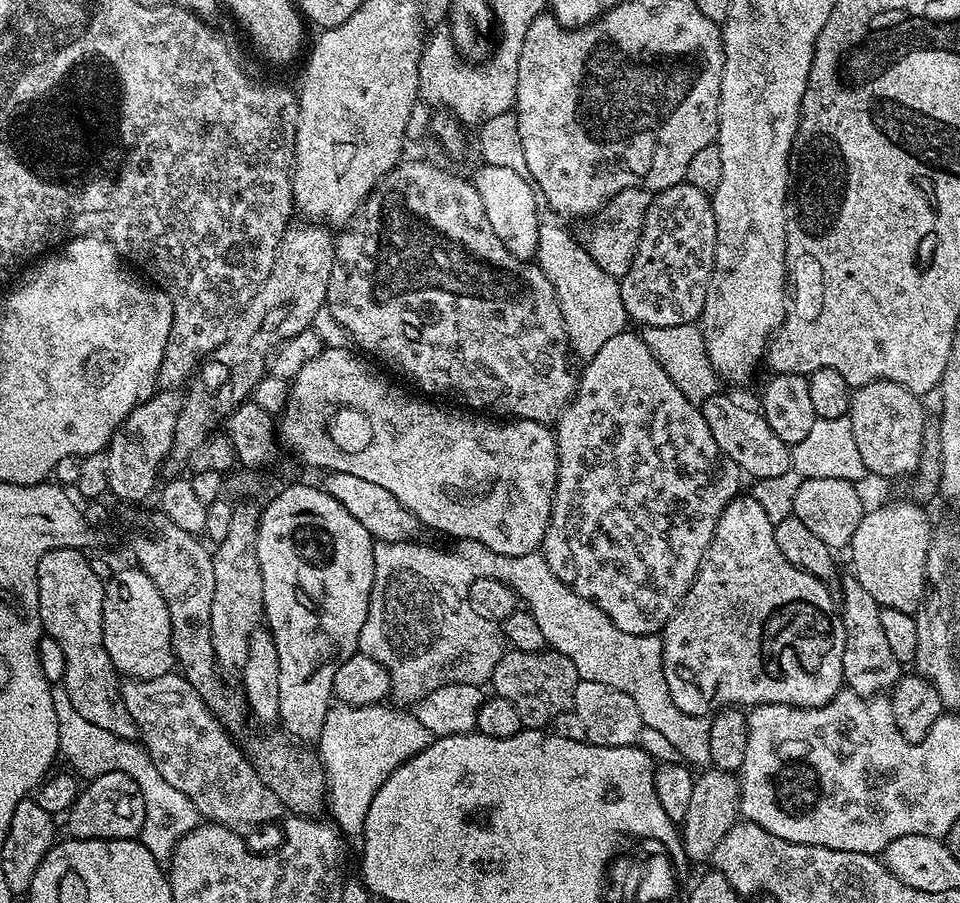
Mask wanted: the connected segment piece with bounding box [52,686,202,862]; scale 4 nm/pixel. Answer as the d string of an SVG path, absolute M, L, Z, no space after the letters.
M62 686L52 689L54 698L54 714L58 714L58 738L60 739L59 755L68 759L67 766L73 773L84 778L121 772L130 774L138 782L138 790L142 790L142 798L146 802L146 822L142 822L142 830L138 837L140 843L154 854L154 858L161 862L171 861L172 852L178 842L190 830L194 830L202 822L202 817L194 802L182 794L182 790L174 790L166 778L158 771L158 766L150 758L143 744L136 740L118 738L118 734L110 734L110 730L102 730L102 726L94 726L94 722L86 722L78 710L68 708L70 694L64 696L66 690Z

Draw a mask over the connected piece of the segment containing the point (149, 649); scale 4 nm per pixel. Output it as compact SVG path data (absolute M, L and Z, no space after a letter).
M138 566L116 570L104 586L104 605L102 606L102 630L106 642L106 654L114 662L117 673L130 680L149 680L169 675L174 668L172 655L172 627L170 614L158 586Z

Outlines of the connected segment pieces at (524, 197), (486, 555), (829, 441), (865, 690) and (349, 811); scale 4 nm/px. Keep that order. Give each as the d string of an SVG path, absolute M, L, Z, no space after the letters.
M484 164L474 175L474 183L478 190L478 198L482 198L482 206L490 226L494 226L494 234L502 238L502 246L519 260L535 257L538 246L538 230L542 223L540 212L536 209L538 192L531 179L525 174L510 170L509 167Z
M403 540L402 542L380 542L374 547L374 582L372 583L372 593L370 594L370 602L368 603L368 613L366 614L366 622L362 626L362 634L360 635L359 651L365 656L369 656L378 662L385 670L388 671L392 690L391 699L394 701L401 700L404 706L412 706L418 700L423 698L428 692L445 683L445 681L456 681L458 683L470 683L483 685L485 682L491 681L494 674L494 666L498 666L498 662L504 657L506 651L506 641L502 635L501 629L498 627L497 621L481 618L479 614L474 614L474 610L470 610L470 602L468 601L468 591L472 583L478 578L489 574L504 574L510 564L509 557L495 556L488 548L483 548L480 544L471 542L465 543L457 552L447 552L444 548L431 548L428 544L416 544L412 540Z
M848 416L834 418L833 420L816 419L810 434L802 438L802 442L791 445L792 467L781 477L766 478L757 480L750 488L750 494L766 510L766 518L770 518L772 524L782 522L782 518L792 515L792 503L794 494L802 481L810 478L842 478L860 482L860 479L867 477L869 472L863 465L861 455L858 454L857 443L854 442L854 435L851 429L851 422Z
M845 576L845 580L840 584L840 596L838 592L840 617L846 630L846 646L842 656L845 685L860 696L887 693L892 685L900 680L902 665L898 658L894 658L886 634L882 630L881 606L874 602L873 596L862 587L862 582L858 582L855 576Z
M339 703L331 705L323 719L322 732L316 741L316 753L327 778L326 804L343 835L363 835L366 815L369 814L374 794L398 766L416 756L436 739L414 715L388 706L371 704L352 707Z

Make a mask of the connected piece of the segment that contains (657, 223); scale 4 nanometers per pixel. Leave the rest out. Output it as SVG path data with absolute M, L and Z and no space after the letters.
M686 182L655 193L630 270L618 280L629 321L637 320L644 328L697 323L704 315L714 265L716 219L711 195Z

